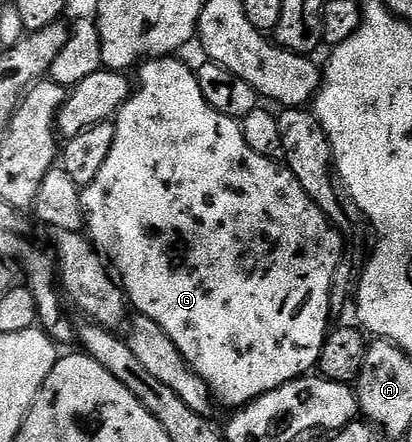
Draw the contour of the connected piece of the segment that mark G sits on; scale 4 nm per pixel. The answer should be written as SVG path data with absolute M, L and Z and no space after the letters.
M173 55L155 57L140 66L141 85L139 81L129 102L117 112L117 130L115 143L111 143L111 155L107 155L107 163L103 163L97 178L82 192L81 205L85 209L88 236L115 270L128 304L140 316L159 323L159 327L171 335L171 343L179 347L183 359L187 359L203 383L207 383L209 392L220 404L222 401L225 405L233 405L229 407L244 407L259 399L259 395L267 395L267 391L275 391L296 377L306 376L317 369L317 360L331 329L331 287L338 267L343 264L341 252L345 249L345 241L341 238L342 230L325 216L325 212L310 199L307 191L299 187L299 179L295 179L293 172L282 162L255 155L255 151L247 147L247 139L243 139L240 121L219 115L219 111L215 111L215 107L203 99L196 72L177 59Z

